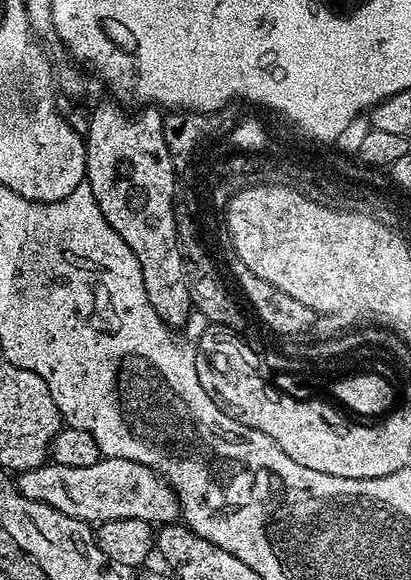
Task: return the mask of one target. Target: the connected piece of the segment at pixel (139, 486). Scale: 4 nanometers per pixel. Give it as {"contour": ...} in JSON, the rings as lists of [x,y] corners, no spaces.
{"contour":[[[101,458],[88,469],[72,469],[53,461],[17,476],[18,491],[24,497],[52,505],[68,517],[101,525],[117,519],[139,519],[151,525],[169,525],[183,514],[178,493],[162,476],[136,461]]]}

